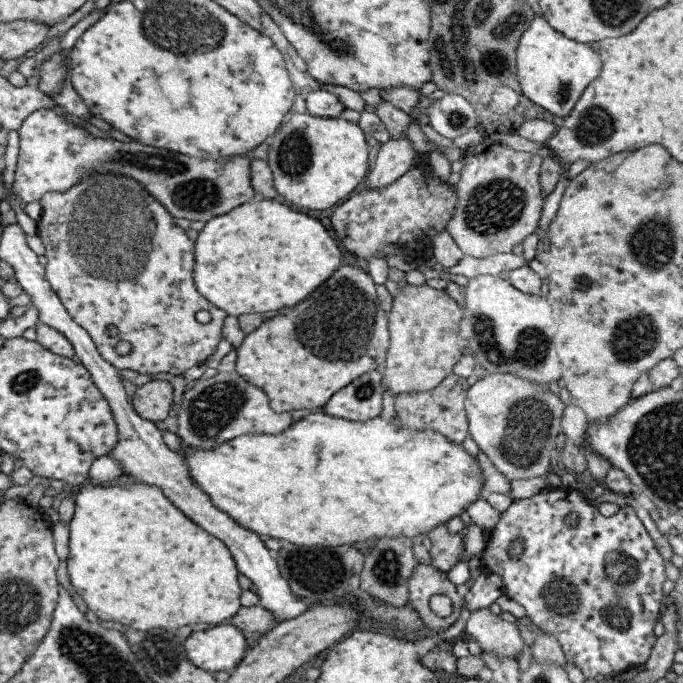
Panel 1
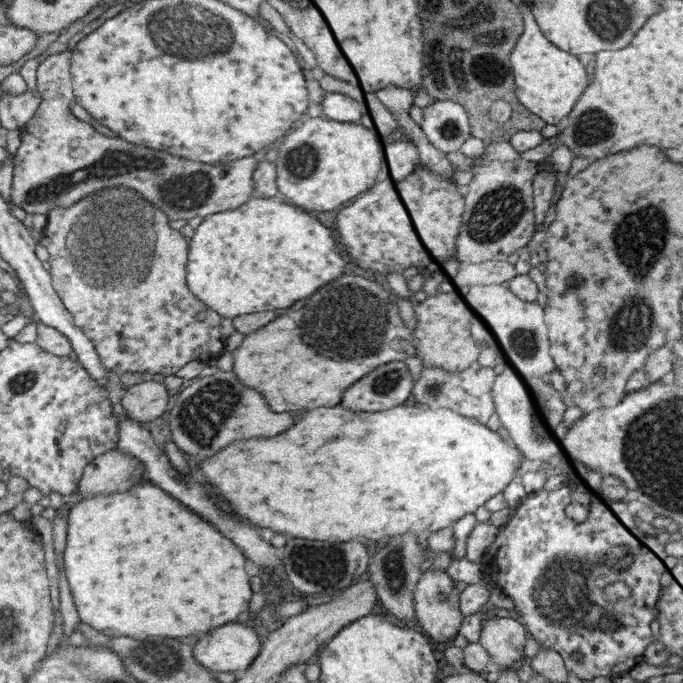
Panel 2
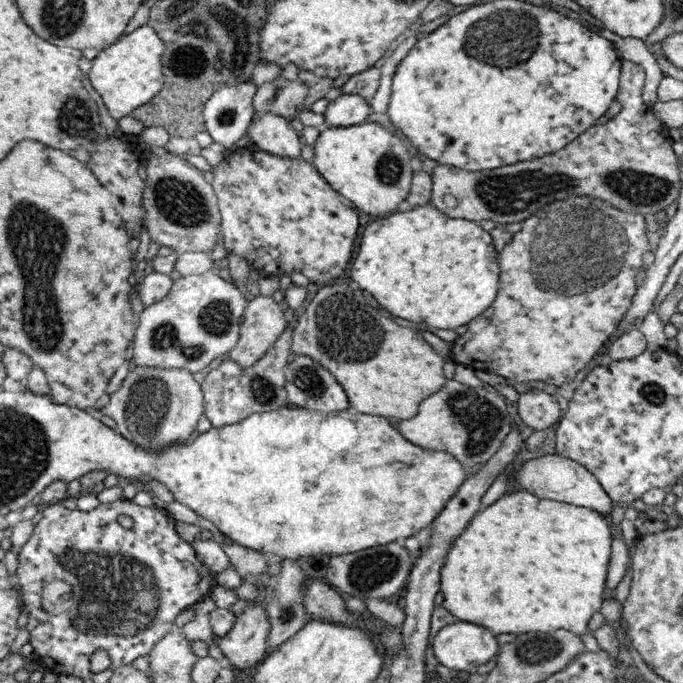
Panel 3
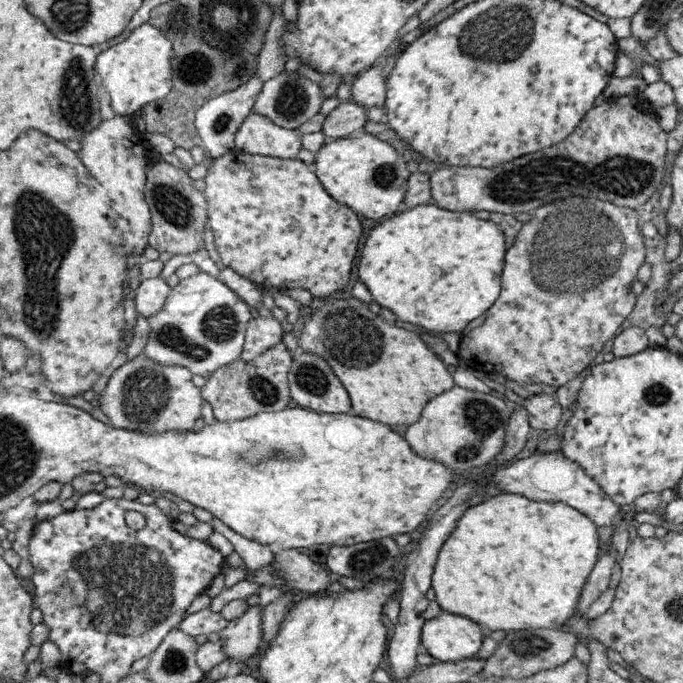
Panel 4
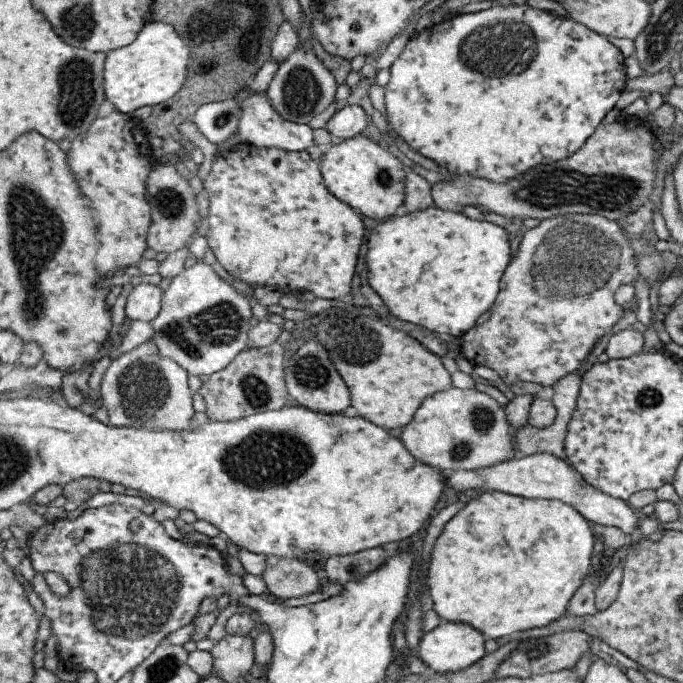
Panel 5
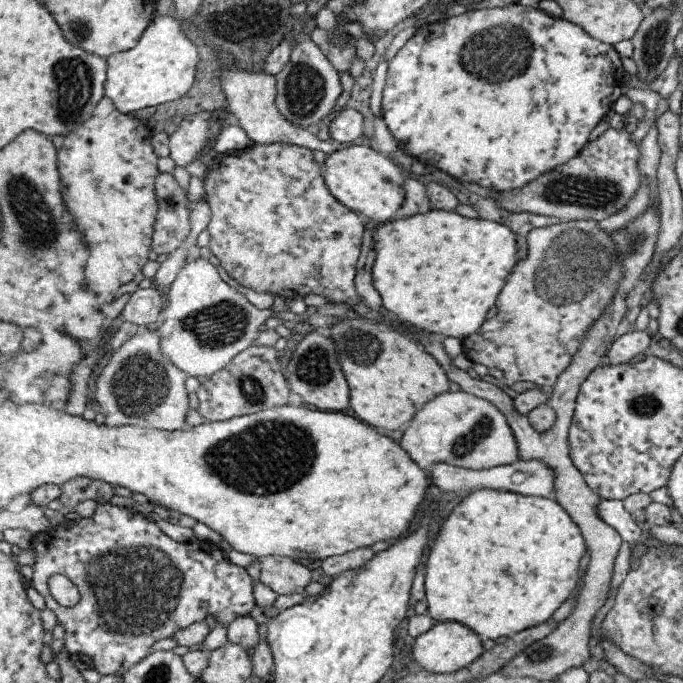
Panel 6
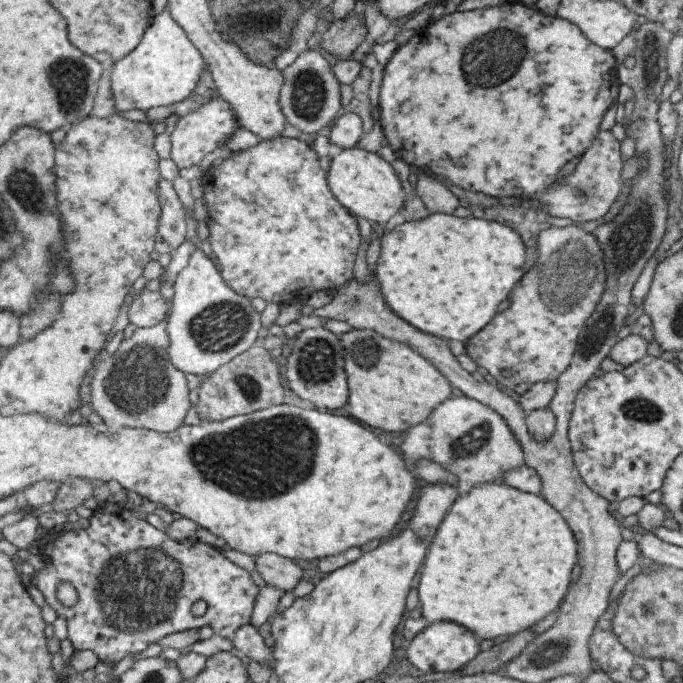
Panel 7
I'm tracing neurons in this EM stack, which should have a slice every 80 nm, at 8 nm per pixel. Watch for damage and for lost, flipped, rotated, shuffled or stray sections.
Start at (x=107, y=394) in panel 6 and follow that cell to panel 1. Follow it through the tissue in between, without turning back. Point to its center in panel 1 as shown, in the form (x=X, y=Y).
(x=516, y=422)

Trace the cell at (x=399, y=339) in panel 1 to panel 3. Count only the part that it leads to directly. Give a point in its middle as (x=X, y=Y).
(x=263, y=323)

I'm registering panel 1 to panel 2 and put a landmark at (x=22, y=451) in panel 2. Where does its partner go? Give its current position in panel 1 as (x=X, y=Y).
(x=30, y=452)

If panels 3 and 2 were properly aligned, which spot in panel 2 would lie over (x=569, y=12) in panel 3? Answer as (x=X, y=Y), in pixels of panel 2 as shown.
(x=118, y=11)

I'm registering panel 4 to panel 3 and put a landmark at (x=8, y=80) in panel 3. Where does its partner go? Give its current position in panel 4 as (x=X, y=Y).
(x=12, y=73)

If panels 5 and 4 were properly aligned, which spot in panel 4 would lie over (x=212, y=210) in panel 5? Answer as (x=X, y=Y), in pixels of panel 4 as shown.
(x=214, y=215)

